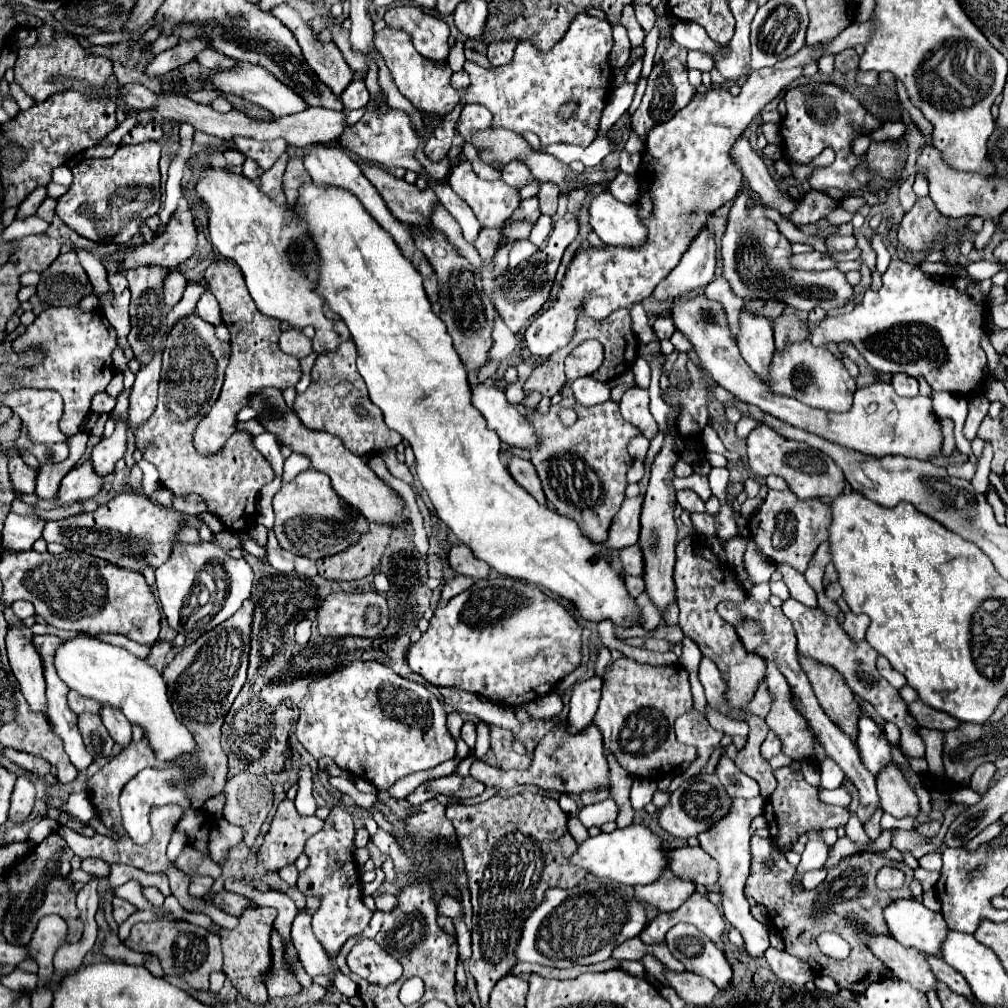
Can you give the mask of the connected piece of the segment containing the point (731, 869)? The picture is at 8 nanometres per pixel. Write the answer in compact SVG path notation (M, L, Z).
M755 797L755 799L731 799L731 809L729 813L719 819L713 827L709 827L707 831L699 833L699 845L703 851L707 851L717 863L719 863L719 885L721 885L721 899L723 899L723 911L725 911L725 919L741 931L743 939L745 939L745 951L759 959L763 957L763 953L769 947L769 927L755 921L755 917L749 913L749 903L747 897L743 895L743 887L747 881L747 871L751 865L751 851L749 851L749 839L751 839L751 831L749 831L749 823L753 821L753 817L763 813L763 797Z

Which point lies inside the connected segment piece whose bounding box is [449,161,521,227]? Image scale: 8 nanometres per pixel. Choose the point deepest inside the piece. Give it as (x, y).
(494, 201)

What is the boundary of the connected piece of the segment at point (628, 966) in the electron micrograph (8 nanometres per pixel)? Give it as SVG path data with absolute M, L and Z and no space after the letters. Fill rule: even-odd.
M621 961L621 969L635 977L645 977L645 969L643 969L641 961Z

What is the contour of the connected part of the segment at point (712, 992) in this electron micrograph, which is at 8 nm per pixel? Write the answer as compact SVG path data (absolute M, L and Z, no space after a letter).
M665 969L665 973L667 973L667 979L669 979L669 985L689 1005L707 1005L719 993L715 983L711 983L709 979L705 979L701 975L695 975L695 973L689 973L689 971L673 973L669 969Z

